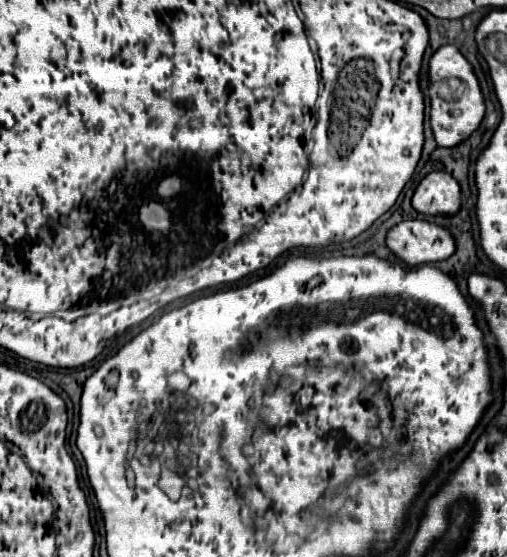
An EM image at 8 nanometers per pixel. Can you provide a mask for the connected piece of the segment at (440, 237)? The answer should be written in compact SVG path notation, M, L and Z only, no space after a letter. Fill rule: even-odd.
M407 220L389 230L387 246L409 266L419 266L447 260L455 252L455 238L435 222Z

